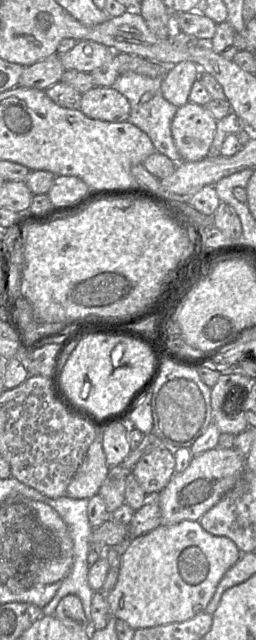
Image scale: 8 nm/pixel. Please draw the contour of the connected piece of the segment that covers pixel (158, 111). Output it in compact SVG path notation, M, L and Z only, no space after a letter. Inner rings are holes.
M127 72L121 75L111 87L128 99L130 103L128 121L148 135L157 152L178 164L183 160L171 134L171 123L177 107L163 97L161 82L161 78L153 79L133 72Z

